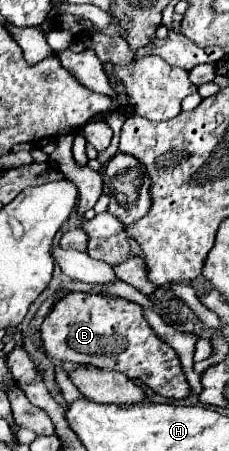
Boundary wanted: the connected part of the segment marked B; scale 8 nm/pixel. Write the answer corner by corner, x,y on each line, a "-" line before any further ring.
70,292
64,298
60,298
50,310
50,314
44,318
40,326
40,340
42,340
42,350
56,362
78,364
78,366
92,364
102,370
118,370
132,380
140,378
156,394
168,398
184,398
190,394
190,386
182,372
178,354
154,334
154,330
142,316
142,308
124,298
108,298
104,294
88,294
88,292

